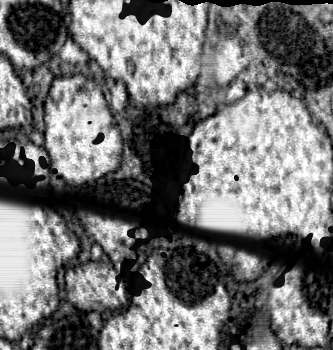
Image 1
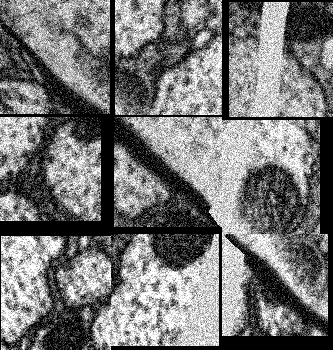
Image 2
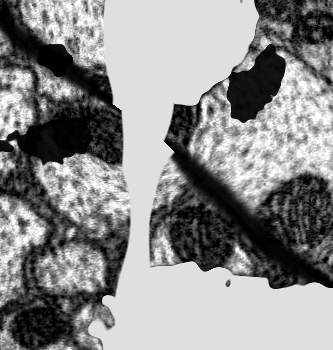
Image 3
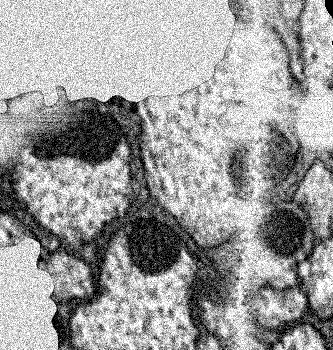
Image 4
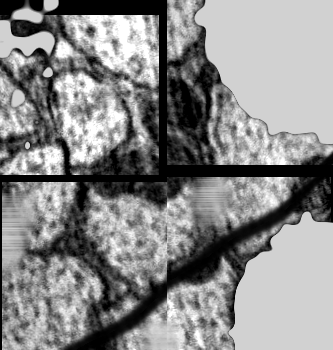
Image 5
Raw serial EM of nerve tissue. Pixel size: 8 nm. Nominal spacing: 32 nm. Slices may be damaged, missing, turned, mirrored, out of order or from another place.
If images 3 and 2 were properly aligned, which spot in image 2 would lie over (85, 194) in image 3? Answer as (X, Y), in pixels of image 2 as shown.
(94, 184)

